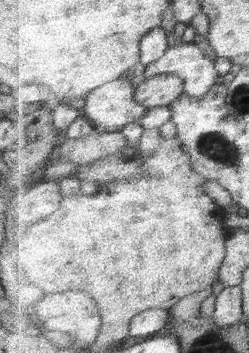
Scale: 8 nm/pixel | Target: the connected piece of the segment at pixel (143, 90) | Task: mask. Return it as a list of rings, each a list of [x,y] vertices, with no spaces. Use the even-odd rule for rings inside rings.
[[[176,74],[147,78],[136,89],[136,100],[151,108],[167,106],[185,93],[186,82]]]

